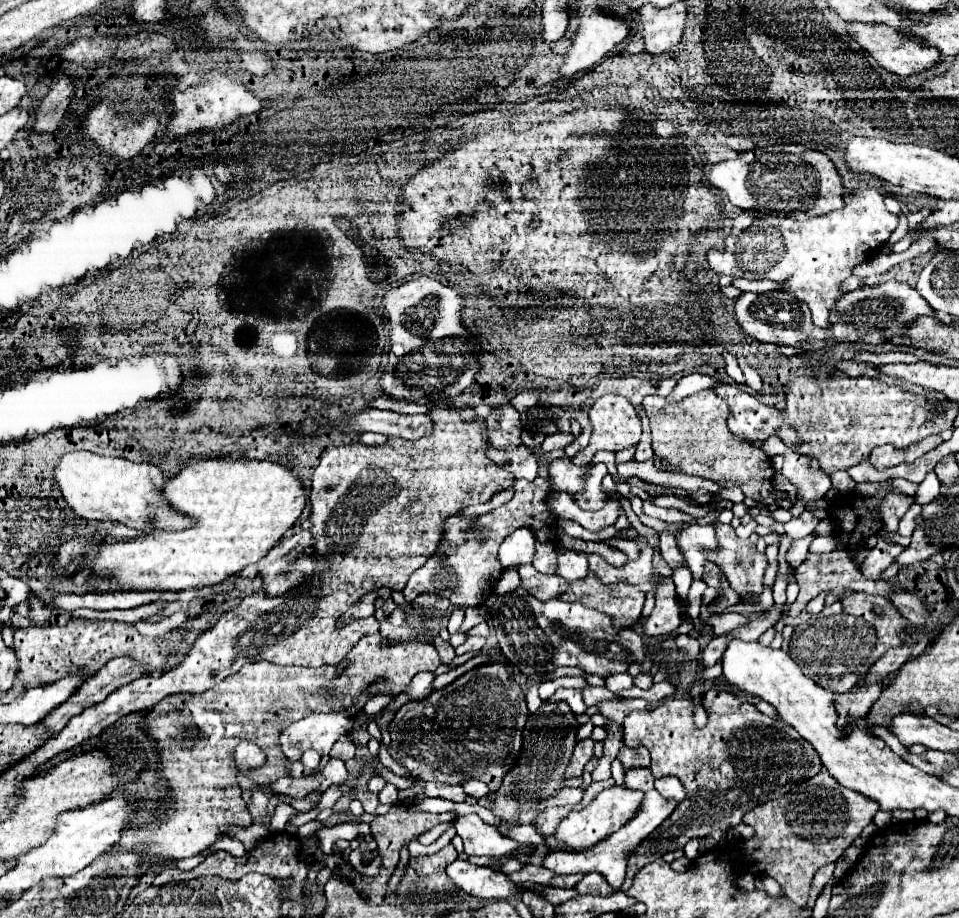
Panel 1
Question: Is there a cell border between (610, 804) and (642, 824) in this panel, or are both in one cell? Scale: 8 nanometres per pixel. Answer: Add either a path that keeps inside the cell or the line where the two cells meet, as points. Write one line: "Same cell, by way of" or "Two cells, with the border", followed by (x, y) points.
Two cells, with the border (568, 850), (582, 851), (591, 848), (605, 839), (605, 837), (620, 830), (628, 822), (631, 822), (640, 809), (645, 793)

